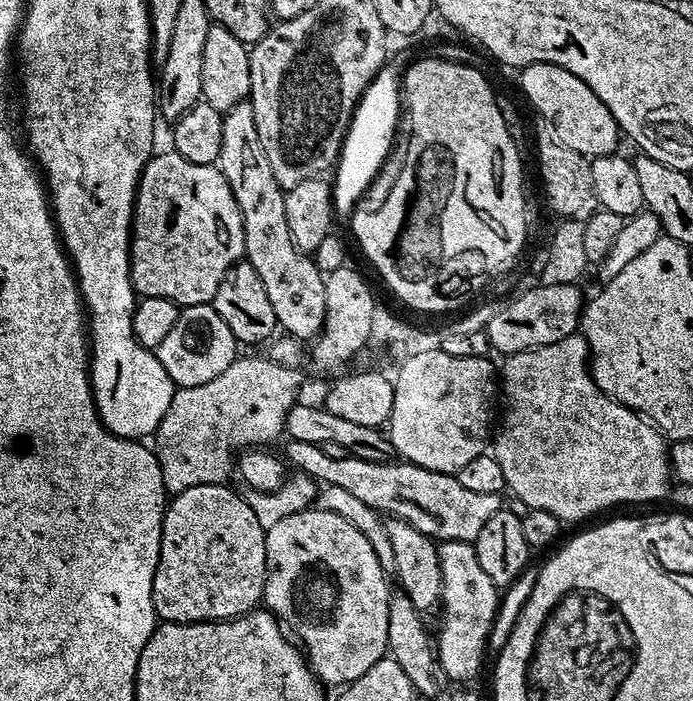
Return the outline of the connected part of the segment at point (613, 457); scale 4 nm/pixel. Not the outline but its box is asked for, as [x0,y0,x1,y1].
[490,334,674,522]

